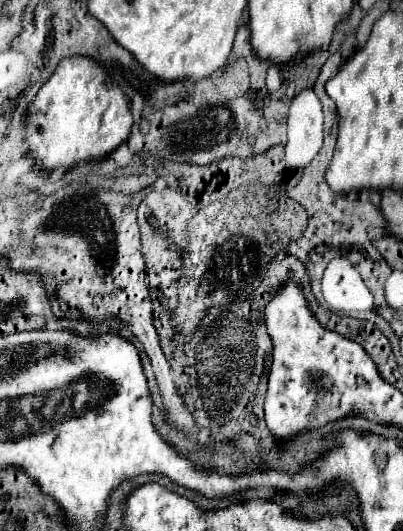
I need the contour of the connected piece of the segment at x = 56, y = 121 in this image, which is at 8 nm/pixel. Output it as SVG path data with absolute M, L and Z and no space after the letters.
M70 56L64 58L50 80L38 90L28 106L30 122L34 120L36 132L28 134L28 154L42 170L66 170L82 160L104 158L126 142L132 128L130 104L116 82L110 82L106 70L90 58Z

